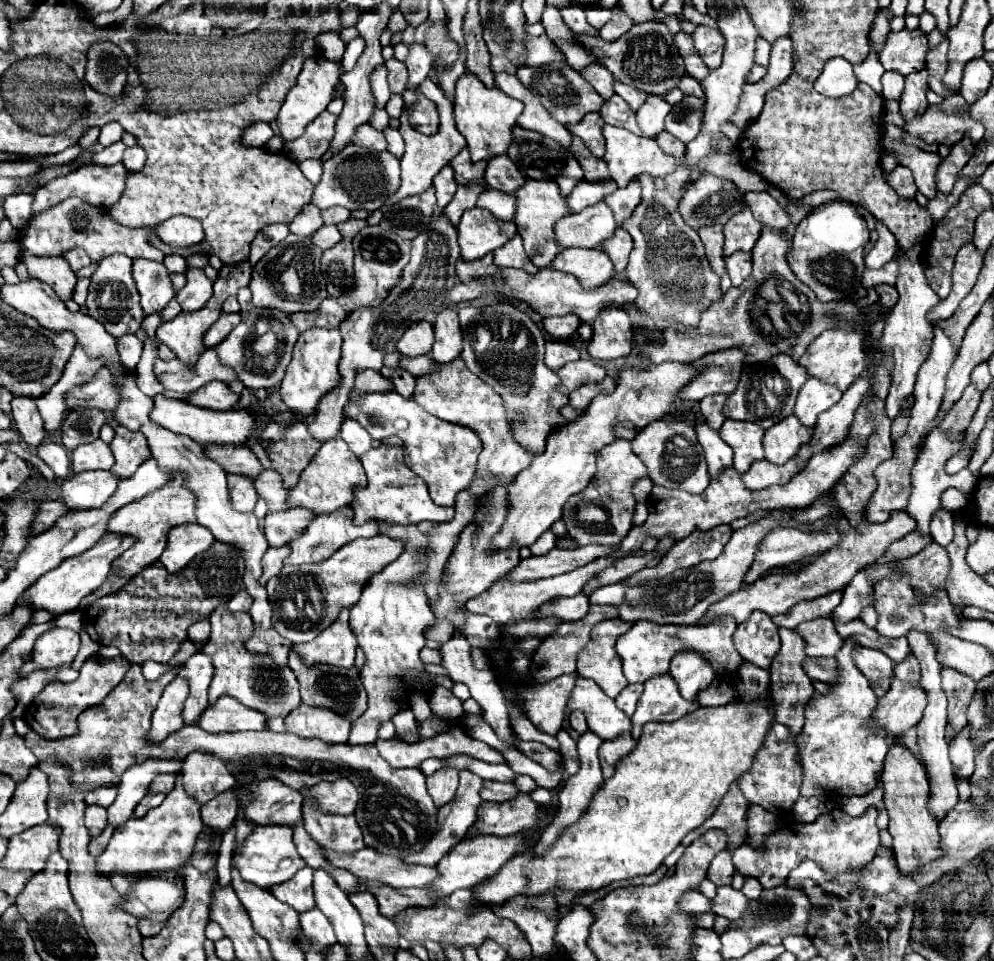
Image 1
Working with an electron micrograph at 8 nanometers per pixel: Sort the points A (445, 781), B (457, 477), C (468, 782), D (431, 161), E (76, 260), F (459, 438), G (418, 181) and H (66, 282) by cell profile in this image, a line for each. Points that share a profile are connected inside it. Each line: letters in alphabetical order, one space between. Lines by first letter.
A
B F
C
D G
E
H

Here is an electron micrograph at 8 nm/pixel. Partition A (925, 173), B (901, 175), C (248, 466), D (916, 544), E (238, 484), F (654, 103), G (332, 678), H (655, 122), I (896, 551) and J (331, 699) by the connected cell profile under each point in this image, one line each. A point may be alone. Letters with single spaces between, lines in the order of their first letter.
A
B
C
D I
E
F H
G J

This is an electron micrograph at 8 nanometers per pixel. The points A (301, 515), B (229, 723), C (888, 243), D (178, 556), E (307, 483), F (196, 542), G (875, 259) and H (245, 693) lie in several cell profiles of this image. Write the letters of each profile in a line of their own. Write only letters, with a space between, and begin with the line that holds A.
A
B
C G
D F
E
H

